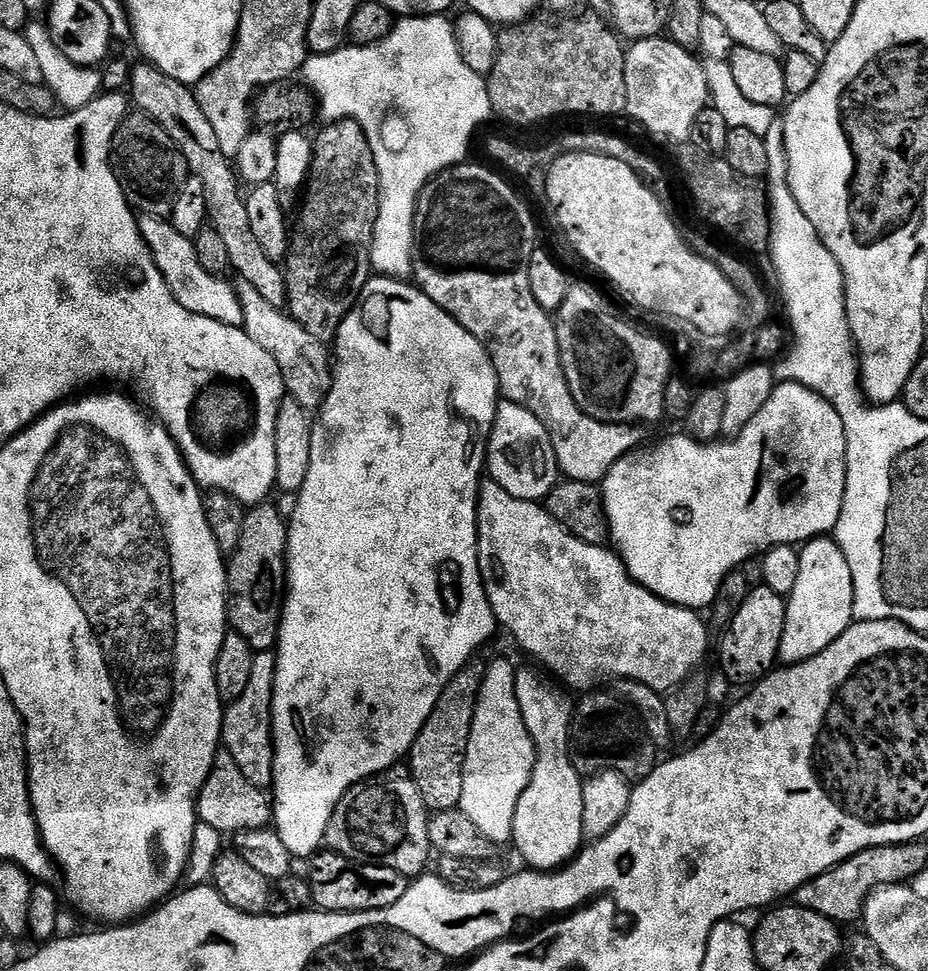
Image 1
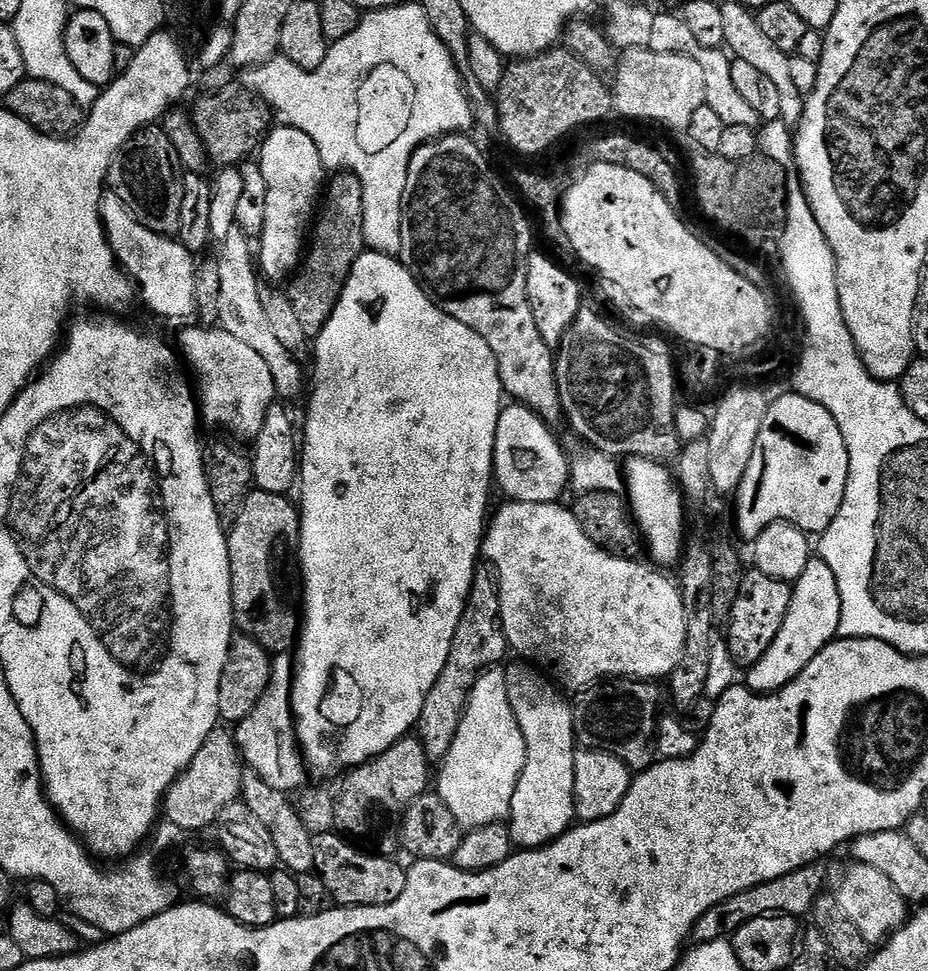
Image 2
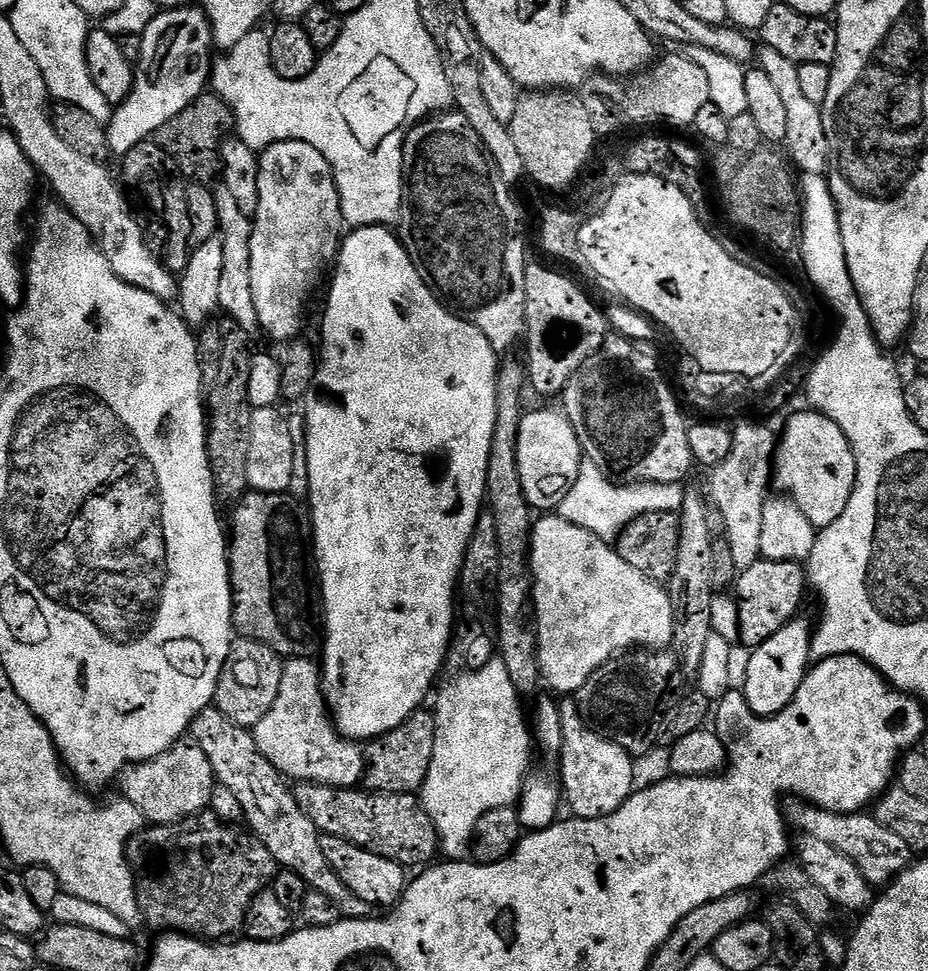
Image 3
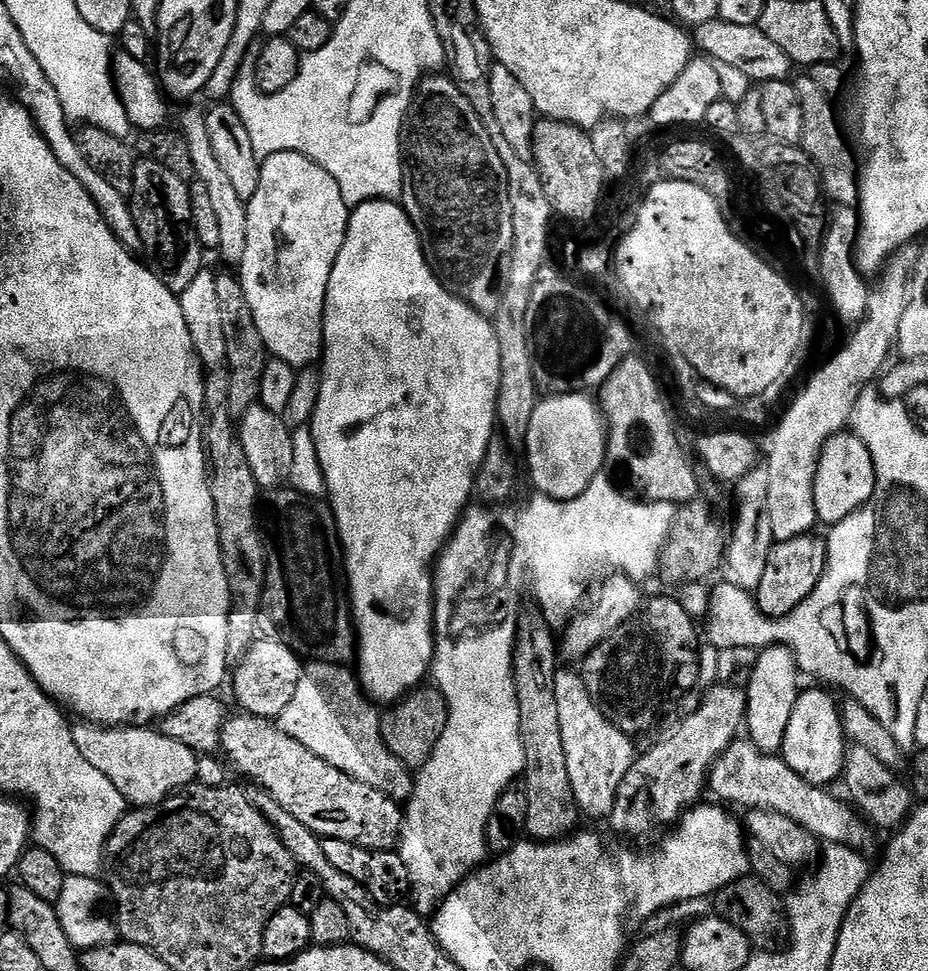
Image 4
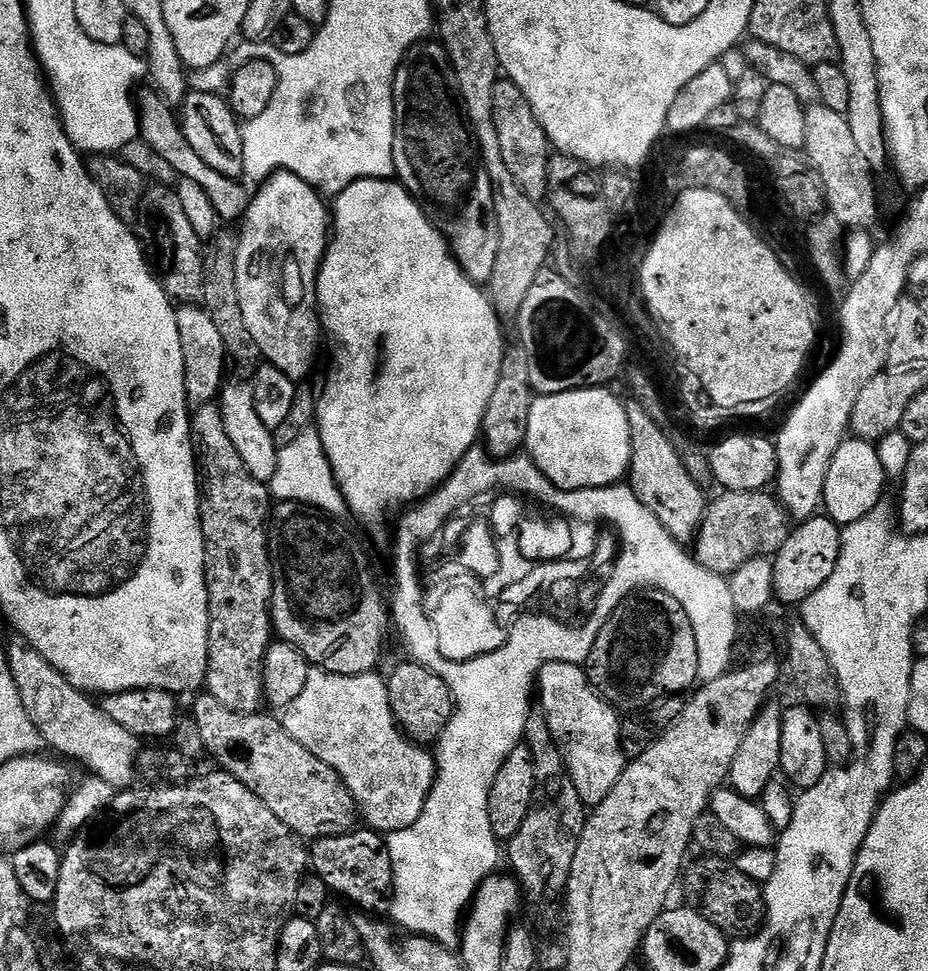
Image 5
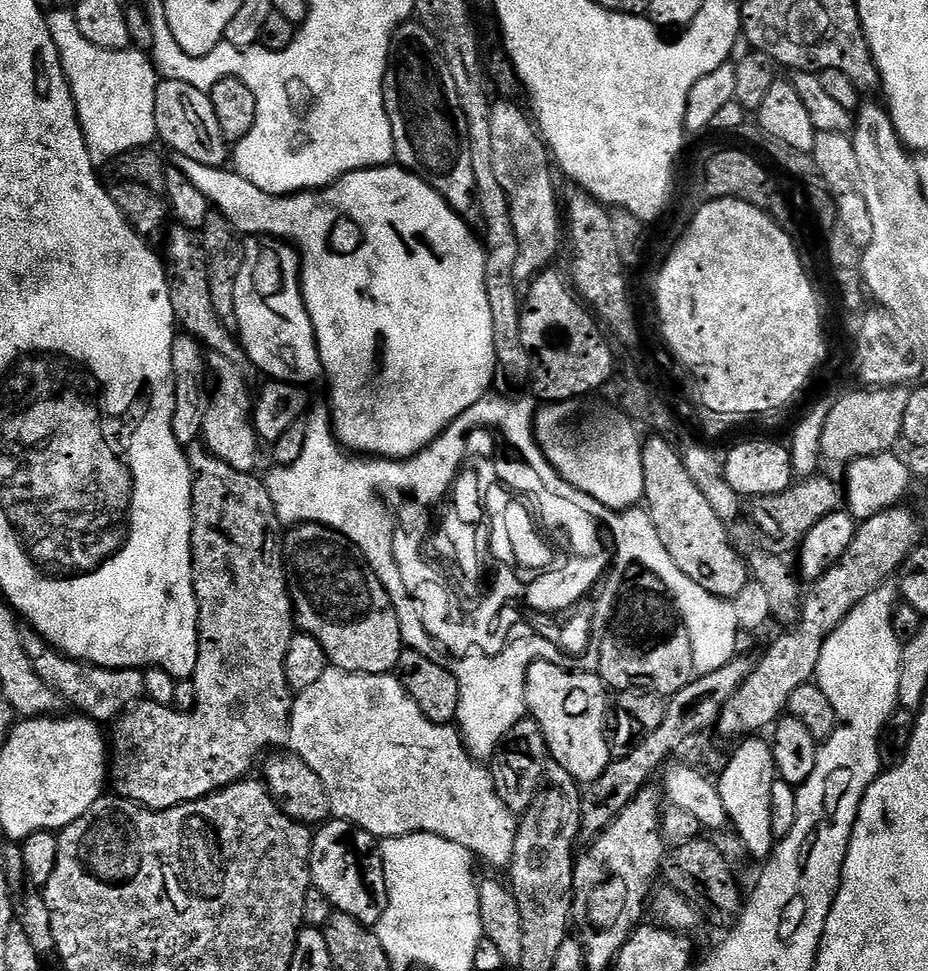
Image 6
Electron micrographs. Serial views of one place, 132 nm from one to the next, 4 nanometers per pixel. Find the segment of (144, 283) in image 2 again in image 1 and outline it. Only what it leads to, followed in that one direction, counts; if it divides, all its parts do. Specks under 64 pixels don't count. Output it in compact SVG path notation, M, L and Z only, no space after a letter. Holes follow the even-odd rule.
M141 215L139 222L142 238L150 248L150 254L154 254L154 262L158 270L162 270L162 278L166 278L166 286L170 286L174 298L178 298L178 302L182 302L182 306L194 314L214 318L214 322L222 322L226 326L241 327L244 315L235 287L231 283L228 285L224 276L215 276L202 270L195 243L178 234L178 230L174 230L167 219Z

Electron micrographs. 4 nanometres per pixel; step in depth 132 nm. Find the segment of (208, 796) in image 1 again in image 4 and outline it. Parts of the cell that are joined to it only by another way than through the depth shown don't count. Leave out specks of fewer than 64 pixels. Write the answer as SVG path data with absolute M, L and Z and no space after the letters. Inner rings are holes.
M87 722L77 725L72 728L74 746L90 766L114 782L129 805L151 808L196 780L197 753L182 742L174 742L174 738L166 738L155 727L93 726Z

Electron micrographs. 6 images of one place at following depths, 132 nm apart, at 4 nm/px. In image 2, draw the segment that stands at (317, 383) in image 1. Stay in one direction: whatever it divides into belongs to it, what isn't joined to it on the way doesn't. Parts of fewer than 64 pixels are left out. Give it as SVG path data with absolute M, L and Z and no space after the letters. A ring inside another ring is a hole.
M233 226L219 247L221 250L216 265L222 278L222 294L218 294L218 324L225 332L234 334L234 338L246 342L246 346L250 346L250 350L256 351L262 357L262 362L270 366L270 374L274 374L276 390L281 397L296 396L304 384L304 372L300 369L301 361L292 356L290 350L282 346L282 342L278 342L274 330L270 330L270 322L266 322L266 310L262 306L260 289L261 277L258 275L258 264L254 259L253 245L251 248L248 244L251 244L250 237L241 228Z

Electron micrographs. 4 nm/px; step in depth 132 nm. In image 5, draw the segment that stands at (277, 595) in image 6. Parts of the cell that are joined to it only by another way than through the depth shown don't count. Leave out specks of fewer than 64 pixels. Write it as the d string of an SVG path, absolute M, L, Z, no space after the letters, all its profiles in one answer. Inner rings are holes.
M219 403L207 404L204 408L195 409L192 418L192 449L196 451L196 475L200 481L200 529L208 550L208 609L210 610L210 654L208 655L208 678L206 692L218 698L224 707L238 713L259 713L265 707L264 699L264 663L268 647L274 643L272 627L272 553L270 551L270 488L258 482L250 470L246 470L246 462L238 455L234 442L230 442L230 434L226 434L226 426L220 417Z

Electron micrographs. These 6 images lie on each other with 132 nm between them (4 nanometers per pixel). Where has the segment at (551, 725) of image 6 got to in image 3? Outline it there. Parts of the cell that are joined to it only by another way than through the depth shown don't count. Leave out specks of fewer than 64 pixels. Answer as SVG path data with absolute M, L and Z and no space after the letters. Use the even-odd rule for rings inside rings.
M575 703L560 704L562 718L562 750L558 757L560 772L558 780L562 785L562 800L577 820L606 818L614 814L631 798L636 780L634 757L622 746L610 742L598 734L582 718ZM633 783L633 784L632 784Z

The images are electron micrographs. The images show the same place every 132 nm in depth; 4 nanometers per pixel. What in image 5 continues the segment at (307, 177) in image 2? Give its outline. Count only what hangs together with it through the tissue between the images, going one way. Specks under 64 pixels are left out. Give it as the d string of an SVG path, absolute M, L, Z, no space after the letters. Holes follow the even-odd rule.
M277 174L263 181L257 188L260 189L254 192L254 195L251 197L250 207L242 220L244 229L239 229L238 232L240 238L238 262L236 263L236 269L238 270L238 302L242 302L242 318L246 321L246 330L250 330L250 338L254 338L261 357L278 370L282 370L282 374L286 374L290 379L300 382L303 381L303 376L311 374L312 363L316 360L316 343L322 340L322 321L316 313L318 308L316 302L316 280L320 277L320 264L324 261L324 255L328 253L330 208L329 205L324 205L325 197L321 193L309 186L302 178L291 174Z

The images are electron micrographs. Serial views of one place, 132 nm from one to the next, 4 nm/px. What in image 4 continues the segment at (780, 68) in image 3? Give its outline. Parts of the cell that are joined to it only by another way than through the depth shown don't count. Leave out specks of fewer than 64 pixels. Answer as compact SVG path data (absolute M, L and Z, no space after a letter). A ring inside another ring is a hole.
M797 75L794 83L796 93L802 102L802 150L812 159L813 164L822 173L822 188L827 199L833 205L841 204L856 208L860 202L860 185L858 183L858 162L846 139L845 129L842 127L842 120L836 117L833 101L818 90L818 85L812 81L811 75Z

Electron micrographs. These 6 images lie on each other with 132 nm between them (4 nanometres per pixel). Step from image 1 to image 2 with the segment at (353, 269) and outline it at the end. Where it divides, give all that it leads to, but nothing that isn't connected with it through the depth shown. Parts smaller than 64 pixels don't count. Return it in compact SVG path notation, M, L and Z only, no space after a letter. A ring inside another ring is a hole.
M351 174L333 175L322 196L322 211L315 221L310 247L298 271L291 277L292 285L286 288L296 317L300 319L308 337L319 336L326 322L330 322L330 314L334 314L334 306L338 306L338 298L342 298L342 290L352 273L352 267L364 251L362 182Z

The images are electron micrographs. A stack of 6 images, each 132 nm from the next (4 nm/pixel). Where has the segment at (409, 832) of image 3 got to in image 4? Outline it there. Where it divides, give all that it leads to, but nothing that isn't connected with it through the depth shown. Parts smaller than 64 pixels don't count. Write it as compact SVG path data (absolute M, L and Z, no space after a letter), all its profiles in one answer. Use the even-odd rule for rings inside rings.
M239 715L225 721L220 735L221 753L228 756L226 760L232 768L234 766L244 777L262 787L260 789L266 791L272 800L278 802L288 814L321 839L350 842L375 852L387 852L397 847L400 827L405 818L405 813L397 801L388 799L378 790L358 782L357 779L351 779L344 771L311 754L306 746L290 738L272 720L263 719L261 716Z

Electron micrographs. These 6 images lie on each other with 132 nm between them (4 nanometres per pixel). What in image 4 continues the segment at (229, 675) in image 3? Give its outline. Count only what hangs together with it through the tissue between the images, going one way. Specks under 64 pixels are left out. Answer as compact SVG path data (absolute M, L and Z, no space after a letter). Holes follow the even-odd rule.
M258 638L231 673L232 692L247 715L272 720L278 718L282 710L286 710L290 698L294 698L294 690L298 690L298 678L302 678L304 669L301 657L296 656L294 650L282 646L282 642Z

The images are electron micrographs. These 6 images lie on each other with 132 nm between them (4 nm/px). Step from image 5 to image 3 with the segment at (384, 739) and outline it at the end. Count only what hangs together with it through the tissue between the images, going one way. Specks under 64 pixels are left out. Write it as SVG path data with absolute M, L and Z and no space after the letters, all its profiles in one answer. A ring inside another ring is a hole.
M285 659L278 698L274 698L274 706L270 706L262 722L251 729L252 737L258 742L258 750L262 750L262 758L289 781L355 789L363 781L366 771L364 748L355 740L347 740L333 724L324 701L321 675L315 659Z

